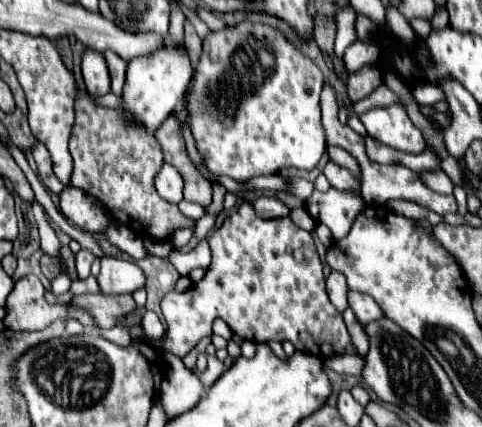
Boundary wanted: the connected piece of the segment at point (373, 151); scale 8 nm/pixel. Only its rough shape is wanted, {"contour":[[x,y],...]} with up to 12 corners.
{"contour":[[365,140],[367,158],[371,162],[391,164],[393,148],[373,140]]}

